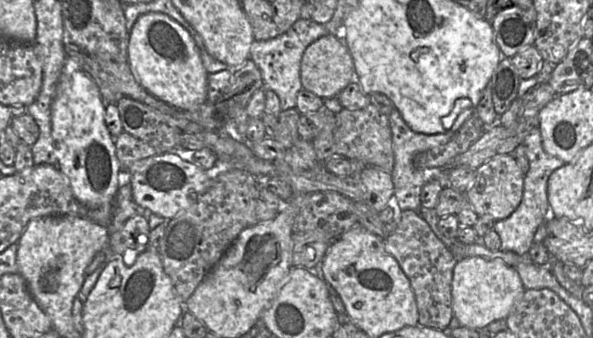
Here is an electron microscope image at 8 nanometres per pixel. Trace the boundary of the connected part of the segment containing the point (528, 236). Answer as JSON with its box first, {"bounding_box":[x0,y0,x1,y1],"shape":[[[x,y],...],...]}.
{"bounding_box":[494,127,565,255],"shape":[[[537,127],[524,139],[523,144],[527,149],[529,170],[524,176],[524,191],[521,203],[517,209],[506,219],[498,220],[494,224],[494,230],[501,239],[502,251],[510,251],[519,255],[527,254],[534,244],[534,235],[538,227],[546,221],[549,209],[548,179],[550,175],[565,162],[557,157],[549,155],[543,148],[541,131]]]}

